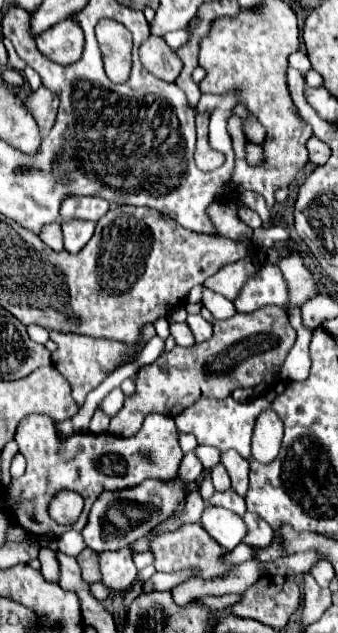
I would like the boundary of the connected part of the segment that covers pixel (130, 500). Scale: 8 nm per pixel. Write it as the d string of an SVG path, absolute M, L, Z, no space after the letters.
M193 452L185 454L179 468L177 478L173 480L145 480L139 486L133 488L125 488L125 490L105 490L93 504L91 512L89 512L89 520L87 526L83 528L81 536L85 540L85 544L95 550L95 552L105 552L105 550L121 550L125 546L129 546L131 542L139 540L141 536L145 536L153 526L169 520L173 516L173 512L177 510L179 502L185 498L187 492L187 484L195 482L203 470L201 462L197 460L197 456Z

